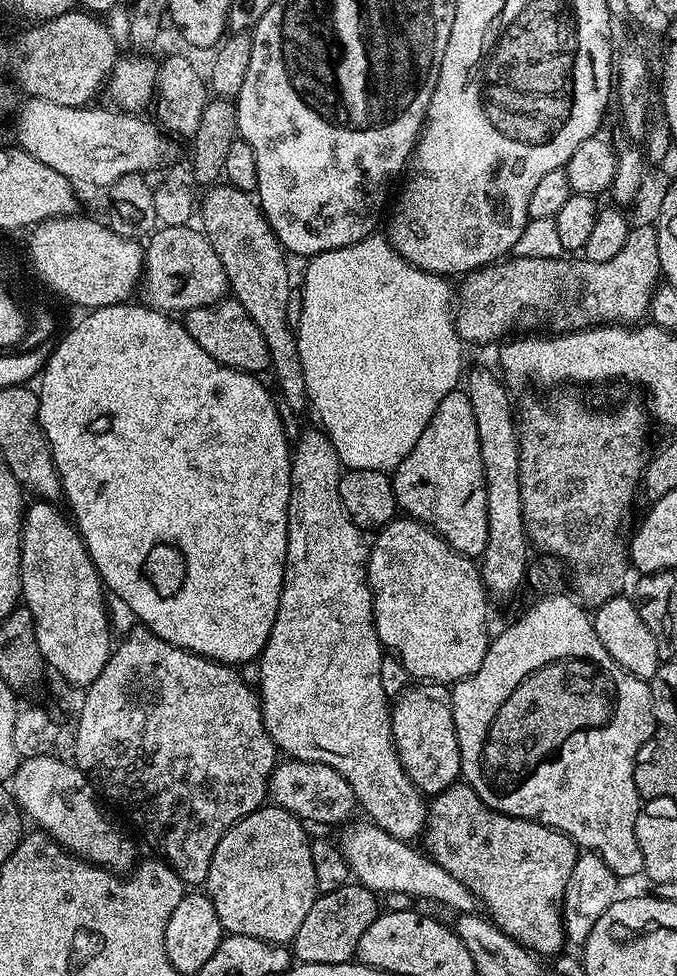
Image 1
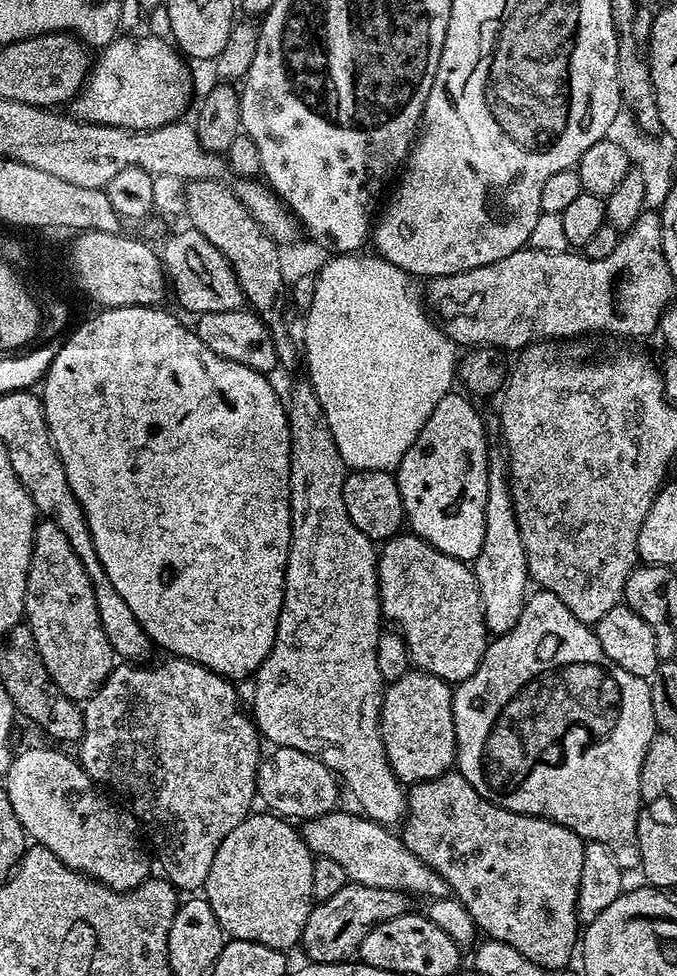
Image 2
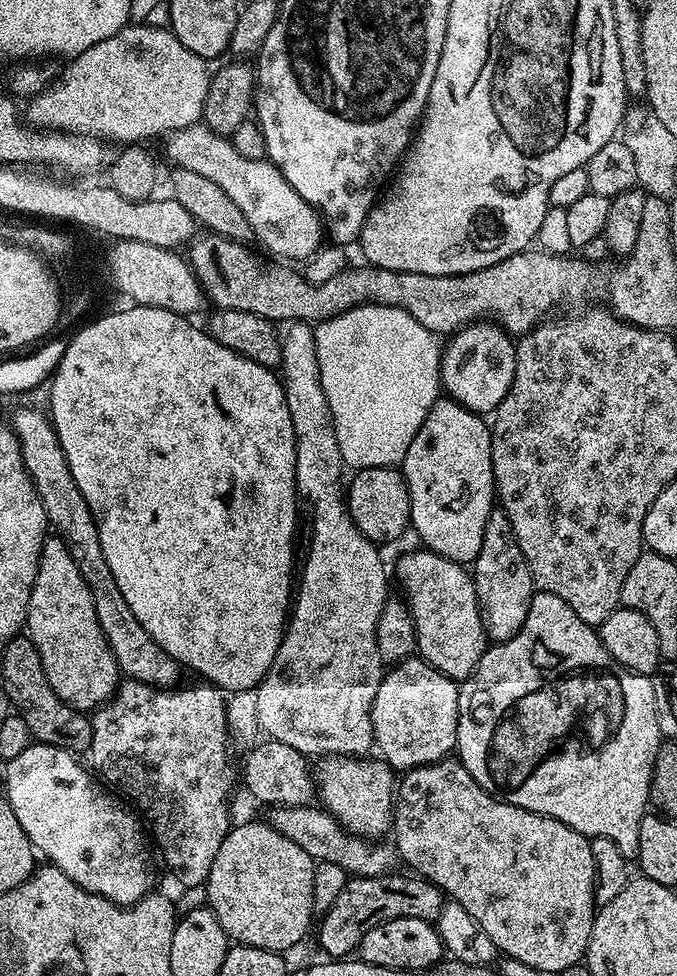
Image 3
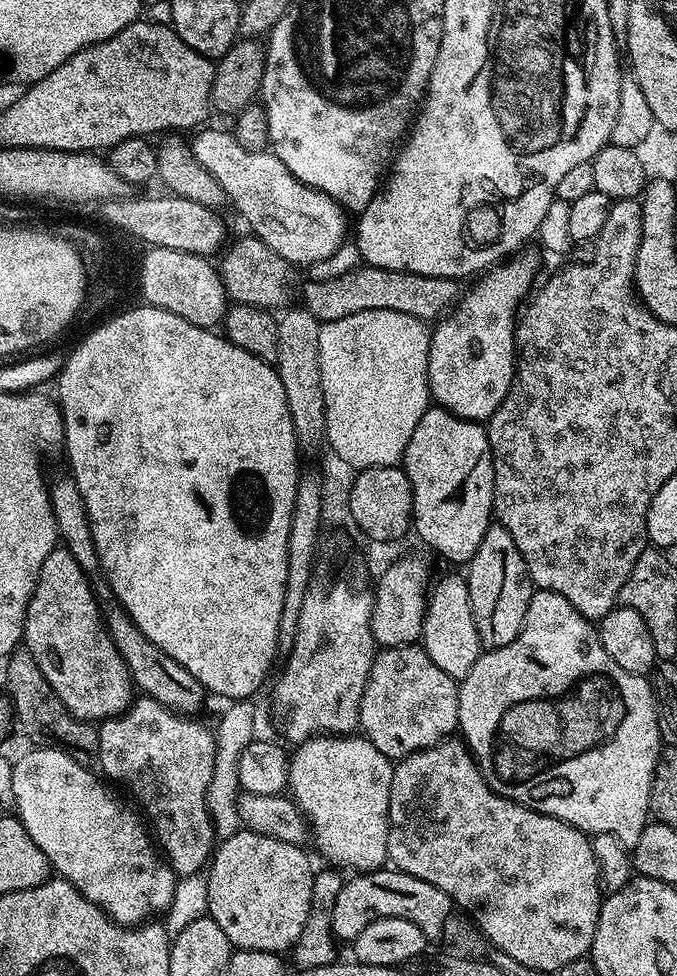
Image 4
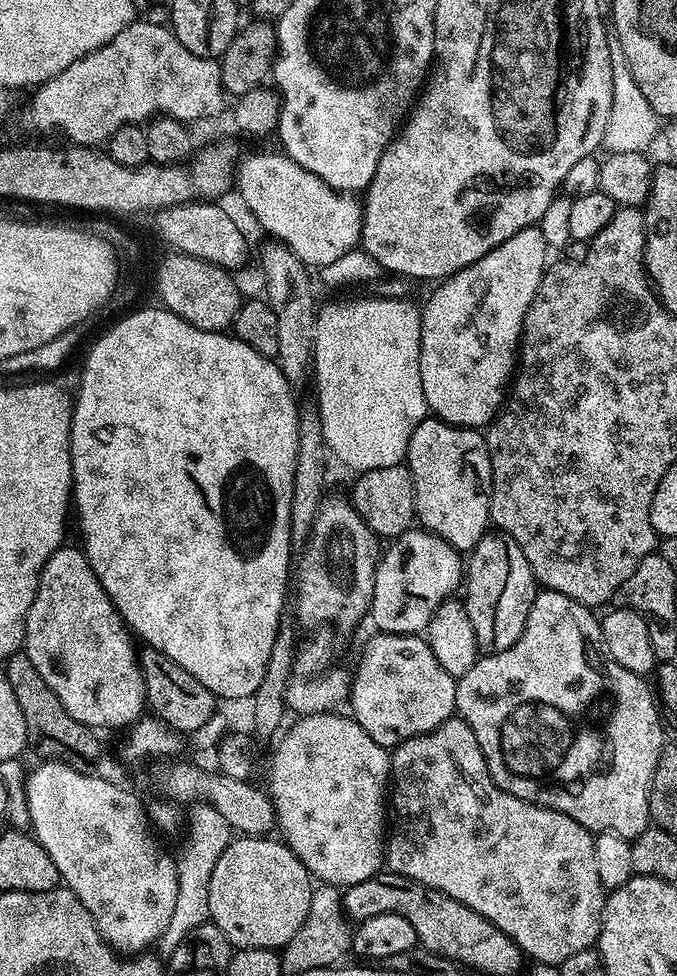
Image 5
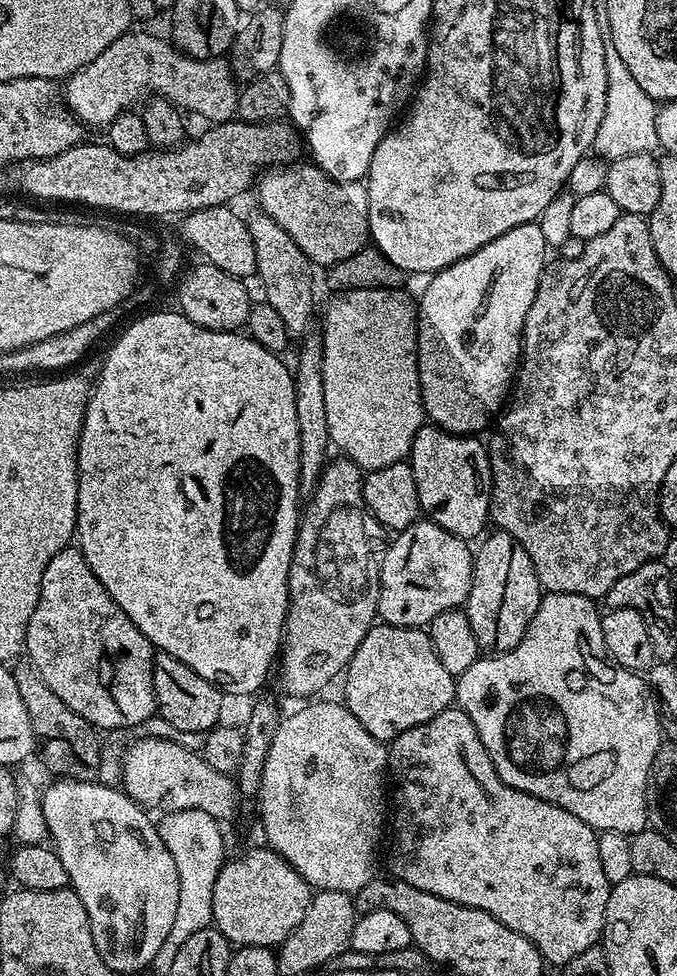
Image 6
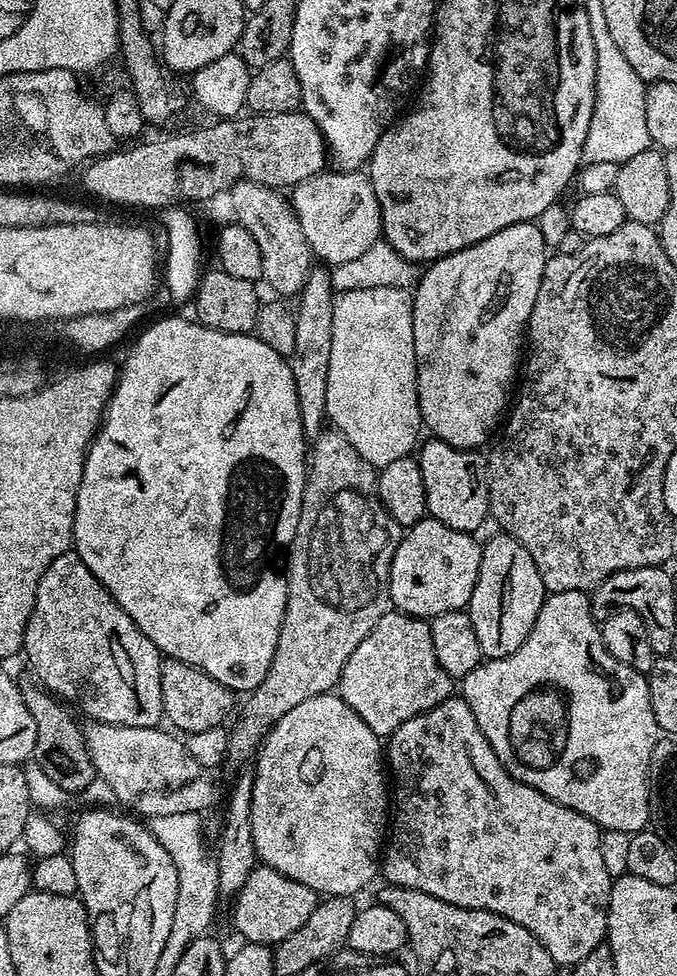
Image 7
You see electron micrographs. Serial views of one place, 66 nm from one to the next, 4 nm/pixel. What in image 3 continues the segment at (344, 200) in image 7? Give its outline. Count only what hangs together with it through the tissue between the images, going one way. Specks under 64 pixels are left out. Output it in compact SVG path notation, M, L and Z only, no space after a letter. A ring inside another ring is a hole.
M203 122L179 128L167 140L171 163L177 168L194 170L202 174L202 178L210 178L210 182L222 186L222 190L226 190L226 194L230 194L230 199L238 205L238 210L246 214L252 236L260 239L276 255L273 257L288 262L304 262L317 253L326 236L324 221L318 209L306 202L302 194L286 182L286 178L282 178L271 160L242 158L242 154L234 150L229 137L218 135Z

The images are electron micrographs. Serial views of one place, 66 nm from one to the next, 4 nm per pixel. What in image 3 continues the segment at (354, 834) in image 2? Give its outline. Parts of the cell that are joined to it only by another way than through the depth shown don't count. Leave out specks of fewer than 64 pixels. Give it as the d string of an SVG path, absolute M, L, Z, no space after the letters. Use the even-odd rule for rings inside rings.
M299 804L289 808L277 808L275 806L267 809L267 823L271 824L278 834L290 838L310 854L310 858L317 862L334 862L342 866L352 876L383 876L389 871L388 868L394 861L394 852L384 842L373 842L371 839L355 836L348 832L336 821L335 816L328 813L323 807Z

